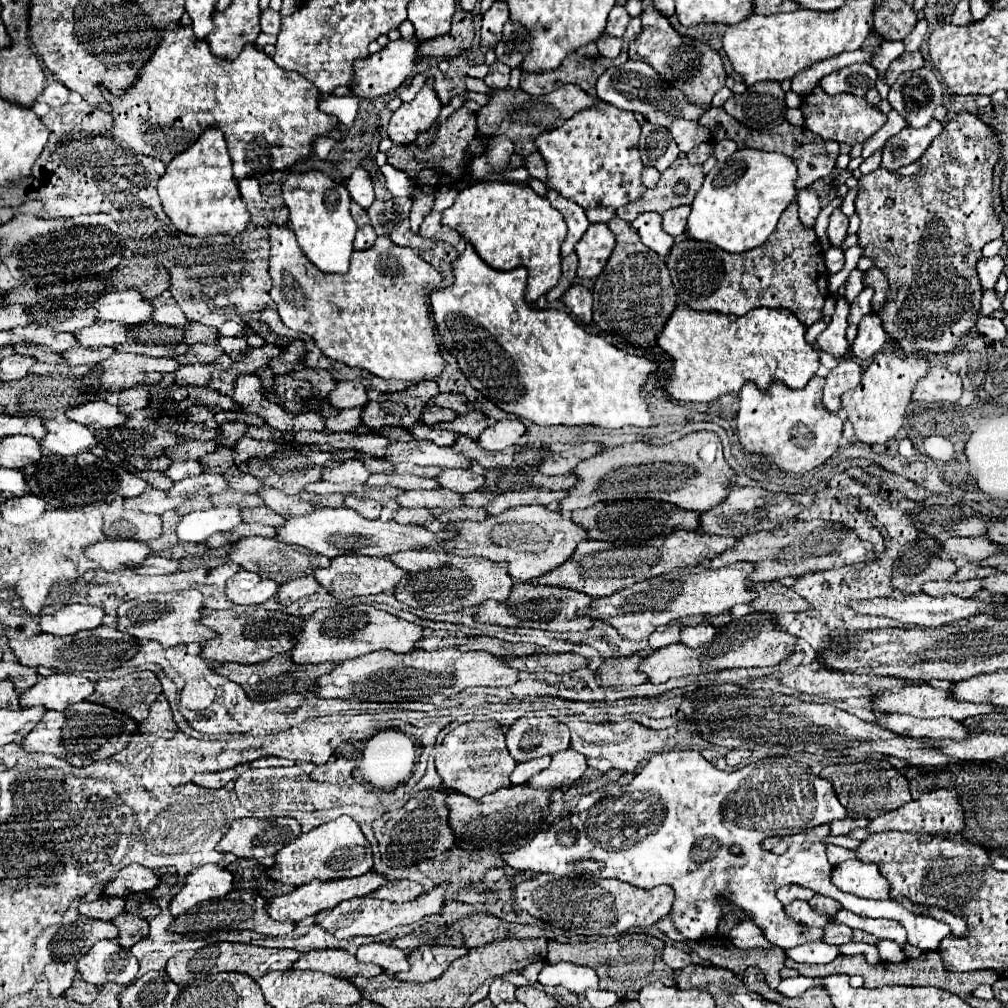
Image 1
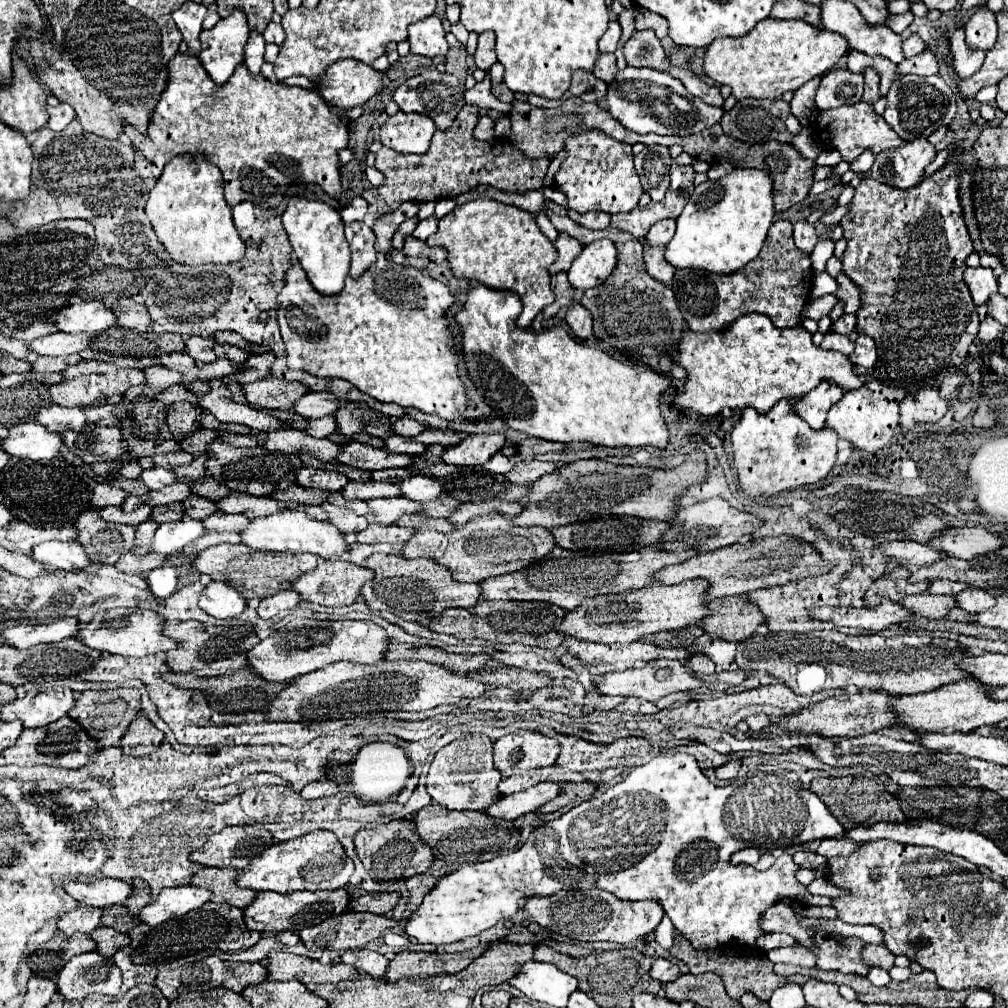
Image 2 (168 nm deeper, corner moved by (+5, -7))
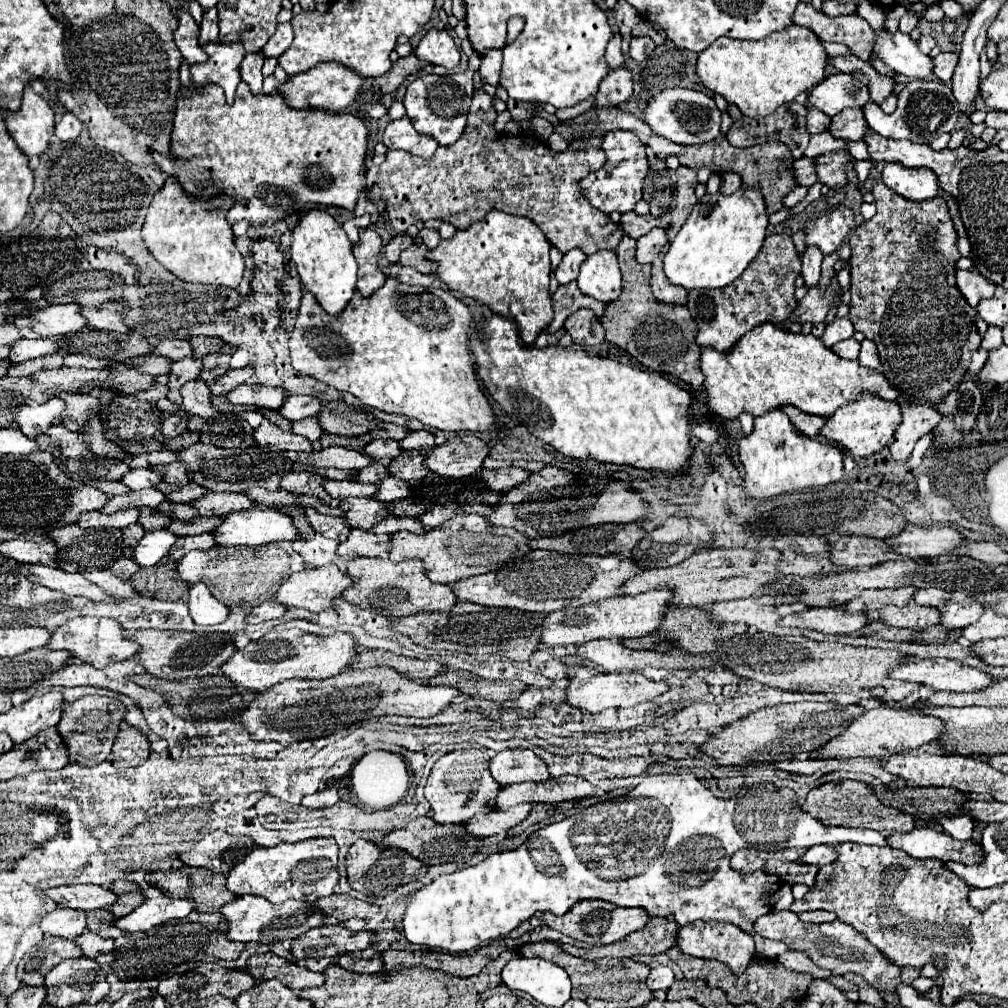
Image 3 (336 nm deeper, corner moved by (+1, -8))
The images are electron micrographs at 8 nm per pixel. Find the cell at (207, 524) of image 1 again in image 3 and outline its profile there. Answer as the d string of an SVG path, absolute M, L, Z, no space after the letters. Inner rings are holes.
M158 529L152 533L146 533L140 543L134 549L134 559L142 567L150 567L160 563L162 557L170 553L170 549L176 545L178 535L170 533L170 529Z

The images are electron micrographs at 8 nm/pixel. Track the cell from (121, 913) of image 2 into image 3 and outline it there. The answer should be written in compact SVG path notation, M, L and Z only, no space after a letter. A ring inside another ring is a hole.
M108 909L100 911L88 911L88 931L94 931L100 937L110 937L118 939L122 937L122 929L114 929L114 915Z

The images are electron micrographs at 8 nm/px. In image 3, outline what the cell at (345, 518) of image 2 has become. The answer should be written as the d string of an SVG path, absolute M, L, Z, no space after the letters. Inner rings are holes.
M310 507L304 509L304 513L306 513L310 525L318 533L322 533L324 537L332 537L332 539L344 541L350 535L350 531L352 531L352 527L346 523L344 517L328 517L328 515L322 515L322 513L318 513L316 509L310 509Z

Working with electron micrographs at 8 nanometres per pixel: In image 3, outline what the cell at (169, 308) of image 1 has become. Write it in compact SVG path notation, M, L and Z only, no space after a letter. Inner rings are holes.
M106 301L102 307L98 309L84 309L82 311L86 319L90 319L88 323L94 329L106 329L106 331L132 331L126 323L124 323L124 305L118 301Z

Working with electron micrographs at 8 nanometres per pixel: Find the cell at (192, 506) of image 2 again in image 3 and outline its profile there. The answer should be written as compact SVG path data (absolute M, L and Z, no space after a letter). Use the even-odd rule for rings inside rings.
M166 501L158 507L158 511L166 513L174 519L191 519L198 516L198 511L190 503L170 503L170 501Z

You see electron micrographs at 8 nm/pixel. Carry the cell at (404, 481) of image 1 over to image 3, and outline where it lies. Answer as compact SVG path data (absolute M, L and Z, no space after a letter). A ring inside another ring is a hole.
M324 481L324 489L332 495L334 501L342 501L346 497L374 497L378 485L364 485L360 481Z

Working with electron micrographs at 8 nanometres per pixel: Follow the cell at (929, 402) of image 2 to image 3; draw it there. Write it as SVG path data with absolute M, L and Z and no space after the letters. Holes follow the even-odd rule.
M902 405L902 423L894 433L894 443L890 453L896 461L906 461L916 445L916 441L932 431L942 419L932 405Z

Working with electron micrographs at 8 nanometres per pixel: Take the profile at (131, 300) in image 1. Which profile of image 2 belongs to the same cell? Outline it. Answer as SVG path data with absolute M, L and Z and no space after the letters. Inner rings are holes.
M74 300L52 316L60 332L98 334L116 324L116 316L98 300Z

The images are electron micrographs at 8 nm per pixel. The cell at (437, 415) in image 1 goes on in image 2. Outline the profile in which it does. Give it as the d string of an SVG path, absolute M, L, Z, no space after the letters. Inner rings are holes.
M408 416L398 418L398 420L394 420L394 422L392 422L392 432L394 432L394 434L408 436L408 438L416 436L416 434L418 434L418 432L422 432L422 430L424 430L424 424L416 422L416 420L408 418Z

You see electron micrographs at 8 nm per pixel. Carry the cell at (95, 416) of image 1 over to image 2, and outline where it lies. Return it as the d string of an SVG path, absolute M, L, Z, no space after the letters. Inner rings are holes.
M46 406L40 408L34 416L38 424L42 424L48 432L68 432L82 430L86 426L86 414L82 408L64 408L64 406Z

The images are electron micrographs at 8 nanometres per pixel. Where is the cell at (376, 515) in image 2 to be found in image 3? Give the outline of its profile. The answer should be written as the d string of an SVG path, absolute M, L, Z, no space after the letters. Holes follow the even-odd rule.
M368 497L368 499L344 499L338 503L340 509L346 511L344 519L352 525L352 527L362 527L366 531L370 531L376 523L384 521L390 515L390 509L386 503Z

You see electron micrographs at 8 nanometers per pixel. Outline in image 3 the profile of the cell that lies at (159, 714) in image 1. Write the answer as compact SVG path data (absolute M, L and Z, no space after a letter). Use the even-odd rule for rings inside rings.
M124 727L112 747L112 763L116 767L142 765L150 755L148 737L136 727Z

